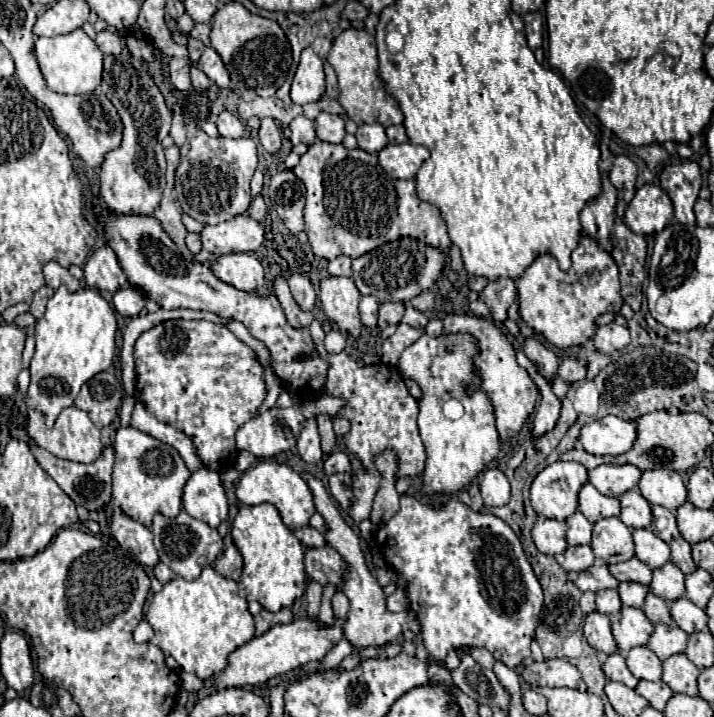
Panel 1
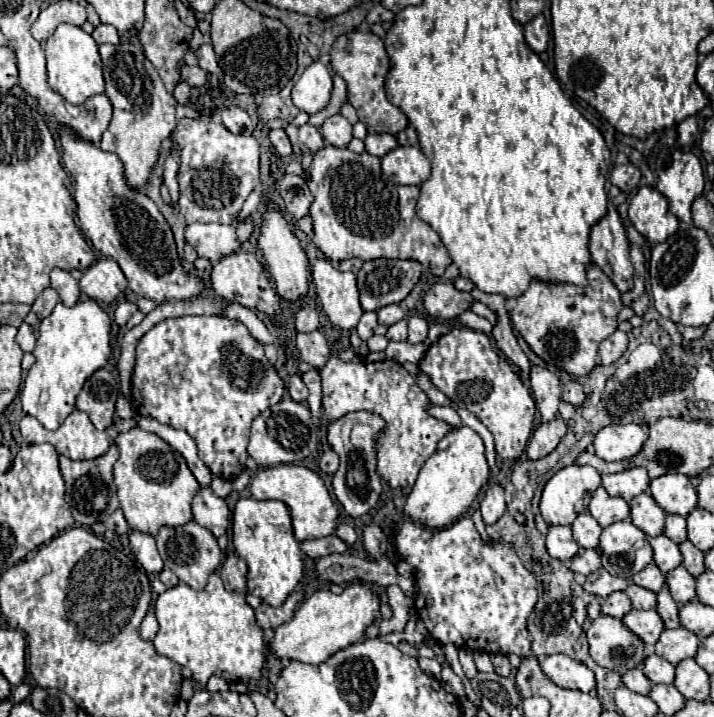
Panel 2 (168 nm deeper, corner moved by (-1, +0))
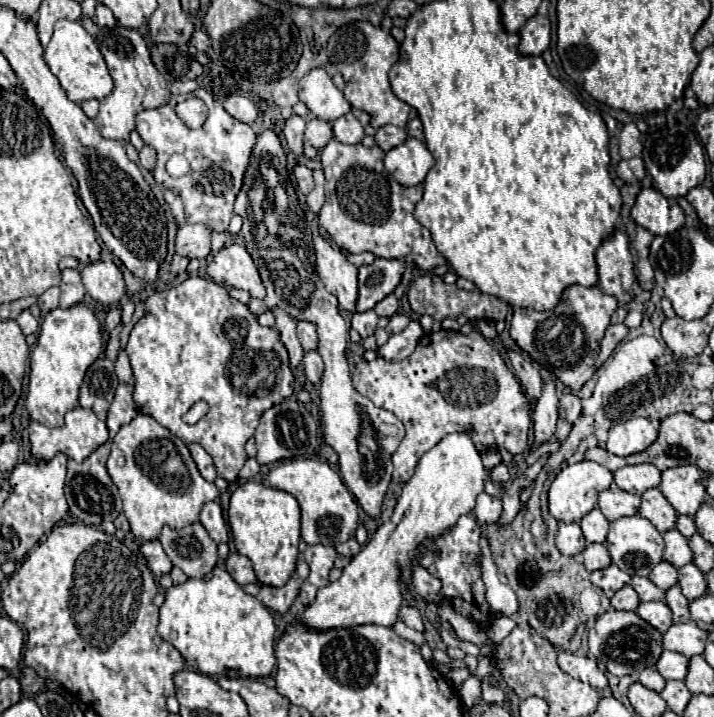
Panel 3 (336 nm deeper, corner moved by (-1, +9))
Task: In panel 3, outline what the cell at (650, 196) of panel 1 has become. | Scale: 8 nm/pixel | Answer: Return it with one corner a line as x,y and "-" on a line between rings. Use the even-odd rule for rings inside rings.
653,187
641,189
635,207
631,209
631,217
639,227
645,227
653,235
669,235
685,225
683,209
667,201
667,197

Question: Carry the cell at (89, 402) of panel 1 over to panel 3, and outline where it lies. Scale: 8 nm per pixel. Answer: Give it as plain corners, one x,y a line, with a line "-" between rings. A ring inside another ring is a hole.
99,357
85,373
79,403
81,407
91,409
101,421
105,421
115,389
117,389
117,377
113,361

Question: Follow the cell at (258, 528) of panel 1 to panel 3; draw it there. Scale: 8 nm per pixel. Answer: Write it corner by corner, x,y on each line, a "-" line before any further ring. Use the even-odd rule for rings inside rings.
247,481
233,491
227,515
233,543
241,555
253,561
259,581
263,585
285,585
295,569
299,553
297,545
301,541
301,513
297,499
287,491
267,487
259,481

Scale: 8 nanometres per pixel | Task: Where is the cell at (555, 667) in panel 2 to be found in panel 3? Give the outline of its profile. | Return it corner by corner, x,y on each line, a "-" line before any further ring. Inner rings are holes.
559,651
557,661
559,661
559,667
567,675
571,675
573,679
581,679
583,683
589,683
595,689
605,689
607,687
607,677
597,667
595,659
591,659
591,657
577,657
573,653

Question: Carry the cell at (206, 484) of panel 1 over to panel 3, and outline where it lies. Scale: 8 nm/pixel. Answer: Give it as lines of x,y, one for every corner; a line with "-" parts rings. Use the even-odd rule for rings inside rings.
211,501
203,507
201,511
201,523
203,527
207,529
209,537
219,545
219,543
227,543
229,539
229,529
227,529
227,523
223,519
223,511
219,507
217,501

